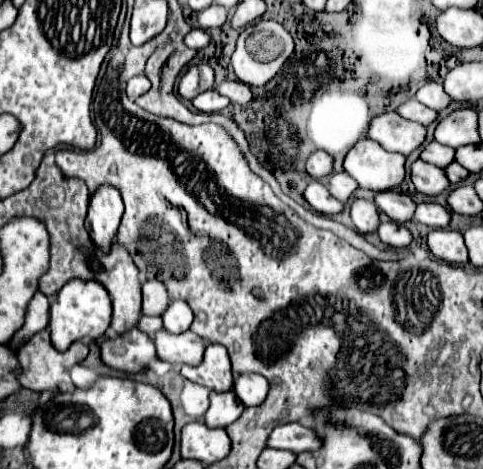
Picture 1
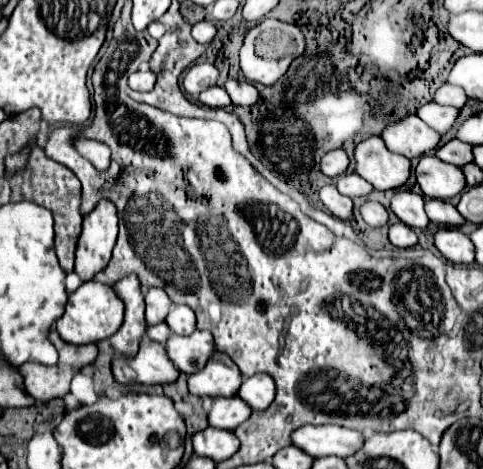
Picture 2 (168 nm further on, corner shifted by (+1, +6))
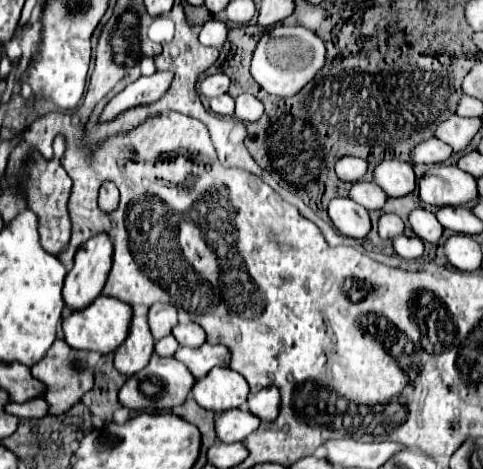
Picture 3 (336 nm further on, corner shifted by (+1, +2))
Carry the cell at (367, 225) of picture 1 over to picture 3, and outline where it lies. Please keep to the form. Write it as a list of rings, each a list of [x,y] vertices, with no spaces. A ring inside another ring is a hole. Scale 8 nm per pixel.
[[[383,214],[379,218],[379,236],[385,240],[393,240],[397,236],[401,236],[405,230],[405,224],[399,216],[395,214]]]

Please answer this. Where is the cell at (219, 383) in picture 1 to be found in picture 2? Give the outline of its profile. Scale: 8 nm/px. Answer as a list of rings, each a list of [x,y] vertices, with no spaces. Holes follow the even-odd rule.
[[[215,350],[205,368],[189,374],[187,382],[189,392],[197,396],[235,396],[241,384],[241,372],[225,352]]]

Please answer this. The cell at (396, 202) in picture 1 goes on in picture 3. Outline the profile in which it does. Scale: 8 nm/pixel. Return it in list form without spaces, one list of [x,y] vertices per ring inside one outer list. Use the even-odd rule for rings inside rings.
[[[417,208],[411,212],[409,216],[409,222],[411,222],[411,228],[413,232],[425,240],[425,242],[431,242],[431,244],[437,244],[443,236],[443,226],[439,224],[439,220],[435,218],[433,212],[427,212],[423,208]]]

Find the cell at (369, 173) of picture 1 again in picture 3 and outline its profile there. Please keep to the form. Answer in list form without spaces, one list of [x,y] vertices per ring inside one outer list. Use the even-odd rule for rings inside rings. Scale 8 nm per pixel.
[[[383,160],[375,168],[375,182],[391,196],[401,198],[415,190],[413,166],[399,160]]]

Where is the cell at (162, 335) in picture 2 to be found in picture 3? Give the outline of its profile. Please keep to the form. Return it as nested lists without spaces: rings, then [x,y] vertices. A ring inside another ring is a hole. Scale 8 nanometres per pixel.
[[[165,336],[163,340],[159,340],[155,344],[155,352],[159,356],[173,356],[177,352],[177,348],[179,348],[179,344],[177,344],[177,340],[173,336]]]

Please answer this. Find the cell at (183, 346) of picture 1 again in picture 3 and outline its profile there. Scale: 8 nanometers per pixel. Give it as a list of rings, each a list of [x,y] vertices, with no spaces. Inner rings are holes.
[[[205,342],[199,348],[179,348],[175,358],[179,362],[183,362],[191,370],[191,374],[199,380],[199,378],[207,376],[209,370],[215,366],[229,368],[231,350],[227,346],[221,346],[221,344],[213,346],[213,344]]]

